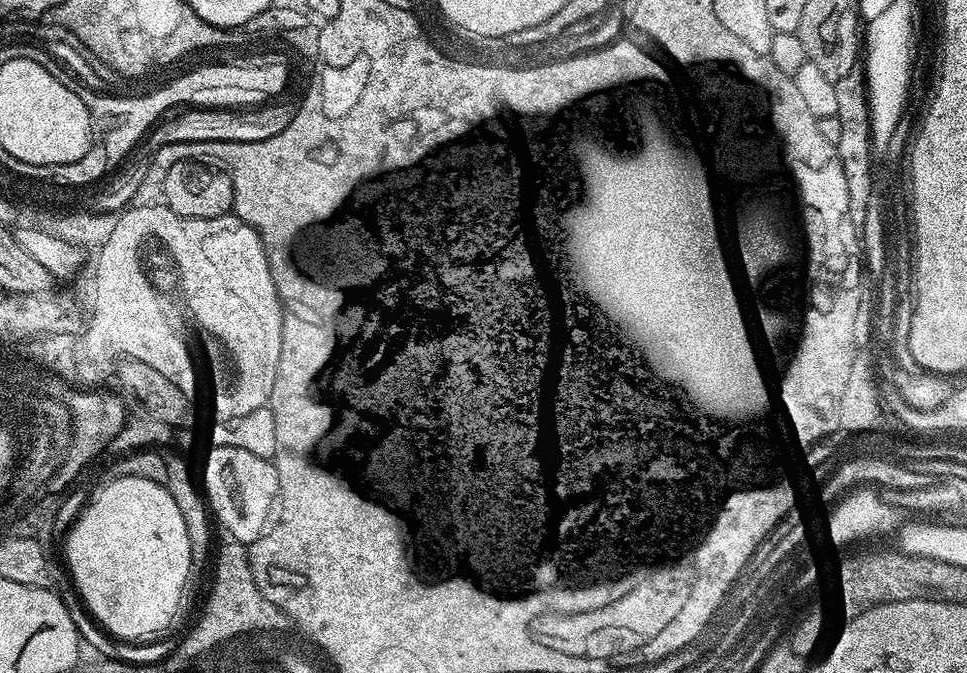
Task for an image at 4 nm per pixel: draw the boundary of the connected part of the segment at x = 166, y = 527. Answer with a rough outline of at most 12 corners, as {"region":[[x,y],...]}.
{"region":[[155,478],[109,481],[66,533],[72,580],[124,640],[171,626],[192,543]]}

